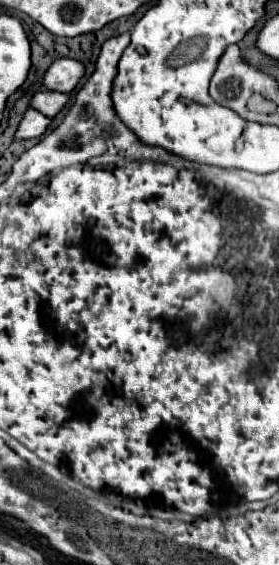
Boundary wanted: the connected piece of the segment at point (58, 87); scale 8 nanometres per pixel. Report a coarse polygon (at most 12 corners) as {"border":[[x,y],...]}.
{"border":[[55,59],[43,85],[71,93],[85,65],[77,59]]}

